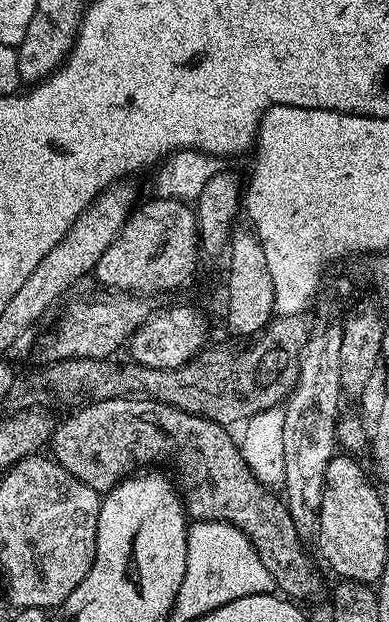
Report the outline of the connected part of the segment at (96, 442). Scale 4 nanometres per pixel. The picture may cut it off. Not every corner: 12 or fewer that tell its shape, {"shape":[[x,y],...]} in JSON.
{"shape":[[143,397],[55,426],[54,462],[105,493],[174,455],[194,521],[252,541],[275,588],[318,571],[225,426]]}

